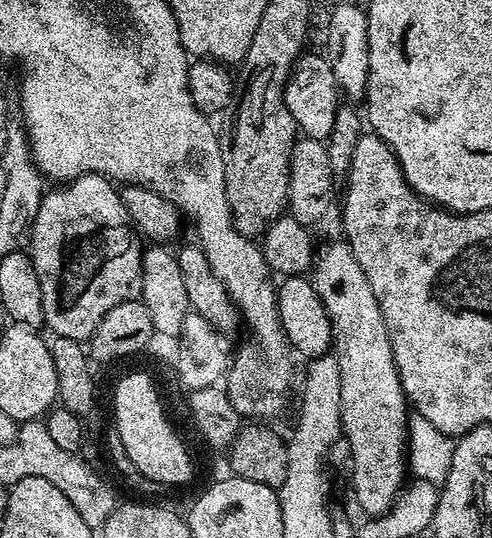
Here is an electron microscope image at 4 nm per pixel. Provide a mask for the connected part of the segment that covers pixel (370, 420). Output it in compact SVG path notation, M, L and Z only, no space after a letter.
M345 240L326 242L323 246L321 243L308 277L328 312L332 353L340 364L342 438L350 445L354 498L366 516L386 514L398 501L408 478L408 403L392 356L384 316L380 304L376 304L372 284L364 276L364 268L360 268Z

